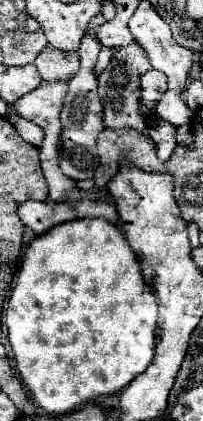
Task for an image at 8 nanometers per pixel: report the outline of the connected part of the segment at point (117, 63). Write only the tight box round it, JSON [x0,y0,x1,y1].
[98,42,152,134]

